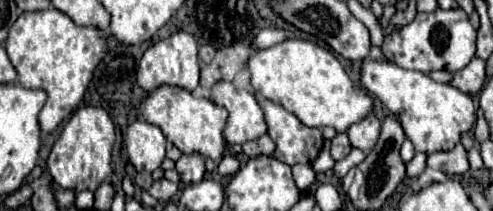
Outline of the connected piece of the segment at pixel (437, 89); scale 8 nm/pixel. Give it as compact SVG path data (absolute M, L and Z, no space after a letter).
M364 61L360 71L360 83L372 91L402 123L406 137L412 141L414 151L434 153L448 151L452 145L460 141L464 133L468 133L476 123L476 107L470 95L448 83L436 83L426 73L404 69L392 63L380 61Z

